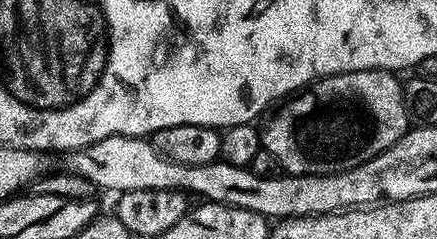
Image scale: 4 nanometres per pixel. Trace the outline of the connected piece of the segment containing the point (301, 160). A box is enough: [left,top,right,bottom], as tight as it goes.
[262,69,410,177]

